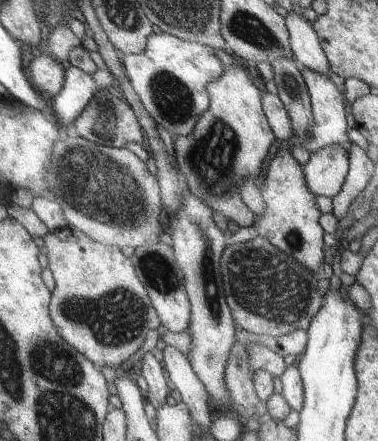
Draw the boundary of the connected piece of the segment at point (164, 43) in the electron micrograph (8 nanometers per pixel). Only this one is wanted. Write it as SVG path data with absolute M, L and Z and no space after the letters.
M160 31L148 38L145 52L124 56L123 70L149 116L173 138L187 136L195 129L200 115L211 104L208 85L225 72L213 48Z

